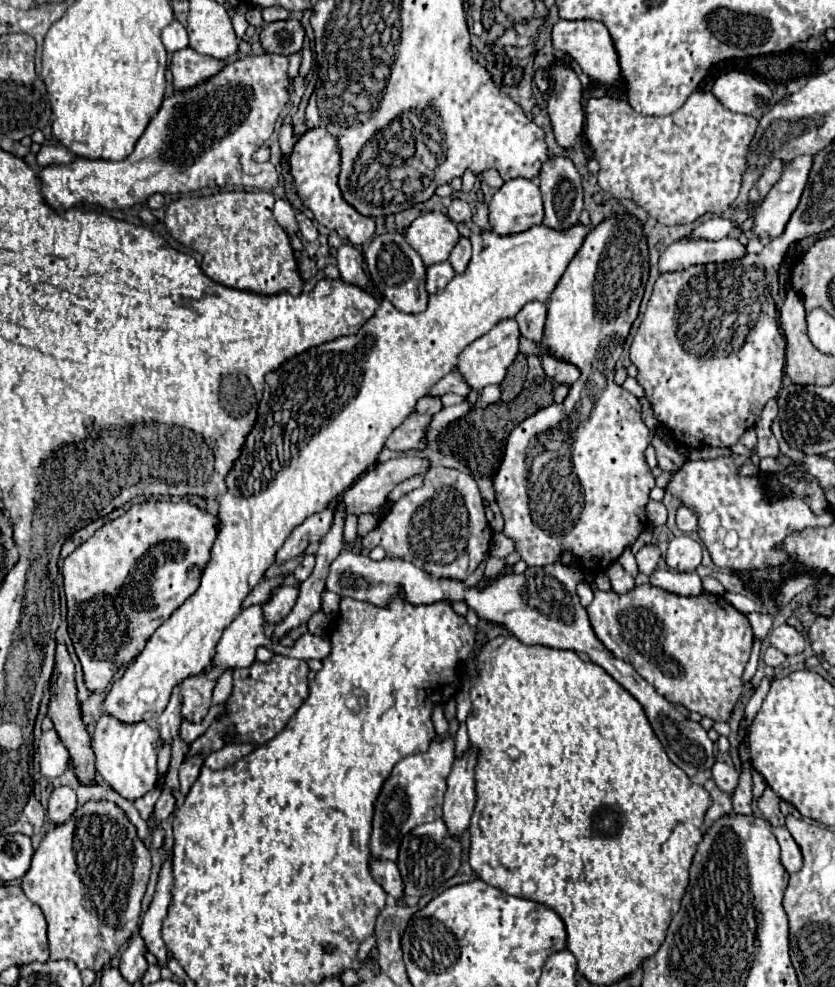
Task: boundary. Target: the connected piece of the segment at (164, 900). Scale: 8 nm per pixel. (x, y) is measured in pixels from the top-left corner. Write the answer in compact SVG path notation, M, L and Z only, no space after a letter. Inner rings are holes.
M168 858L162 864L154 900L152 900L150 908L146 910L142 924L140 924L140 936L146 944L146 948L158 958L160 968L166 966L166 946L160 938L160 928L162 928L162 920L166 916L166 910L170 906L170 888L172 888L172 862Z

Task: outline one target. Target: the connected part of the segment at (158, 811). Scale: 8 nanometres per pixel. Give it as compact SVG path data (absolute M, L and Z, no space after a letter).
M162 790L160 798L158 798L156 806L154 806L152 818L154 818L156 822L162 822L162 820L166 820L166 818L172 814L172 810L174 810L174 796L170 794L170 790Z

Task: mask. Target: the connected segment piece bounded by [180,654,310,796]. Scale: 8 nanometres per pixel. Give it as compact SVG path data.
M274 654L272 662L268 664L254 662L250 668L234 670L234 690L232 696L228 698L228 710L226 710L228 716L216 718L210 724L210 728L190 744L188 752L190 758L180 766L180 794L186 796L190 792L190 786L196 782L200 766L208 756L208 752L220 750L226 744L222 740L222 734L236 730L238 732L236 742L256 742L258 746L272 740L308 698L308 672L310 668L306 661L280 654Z

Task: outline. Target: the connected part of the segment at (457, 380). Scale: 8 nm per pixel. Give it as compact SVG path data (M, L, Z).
M458 370L450 372L448 376L444 376L444 378L432 388L432 394L434 394L434 396L442 396L442 394L446 394L446 392L454 392L454 394L462 394L462 396L468 396L468 394L470 394L470 386L468 386L468 382L464 380L464 376L462 376Z

